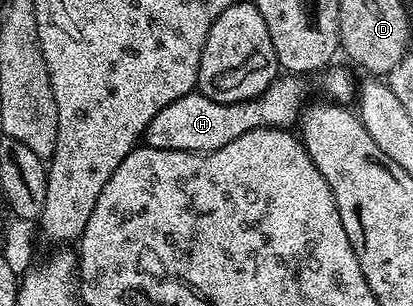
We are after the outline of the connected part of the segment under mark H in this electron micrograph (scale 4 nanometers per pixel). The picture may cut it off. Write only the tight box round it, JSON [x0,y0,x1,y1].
[143,75,306,153]

